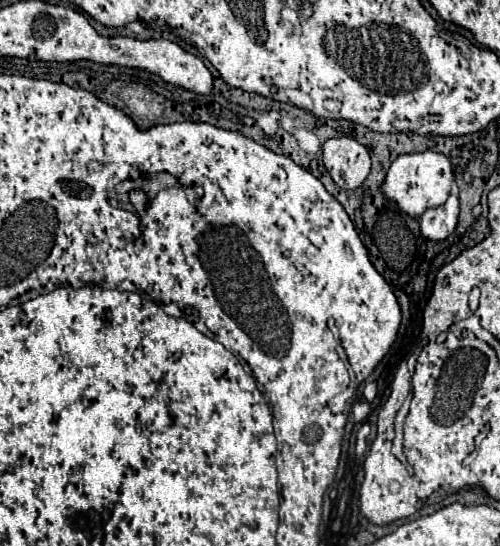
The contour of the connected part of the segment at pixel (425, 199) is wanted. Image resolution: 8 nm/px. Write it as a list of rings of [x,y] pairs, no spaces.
[[[425,150],[421,154],[403,154],[403,156],[399,156],[391,164],[391,168],[389,168],[389,172],[387,172],[387,176],[381,184],[381,192],[387,200],[395,202],[399,206],[399,210],[403,210],[405,214],[417,218],[427,208],[441,206],[447,200],[451,180],[453,180],[453,168],[451,168],[451,162],[447,160],[447,156]]]

